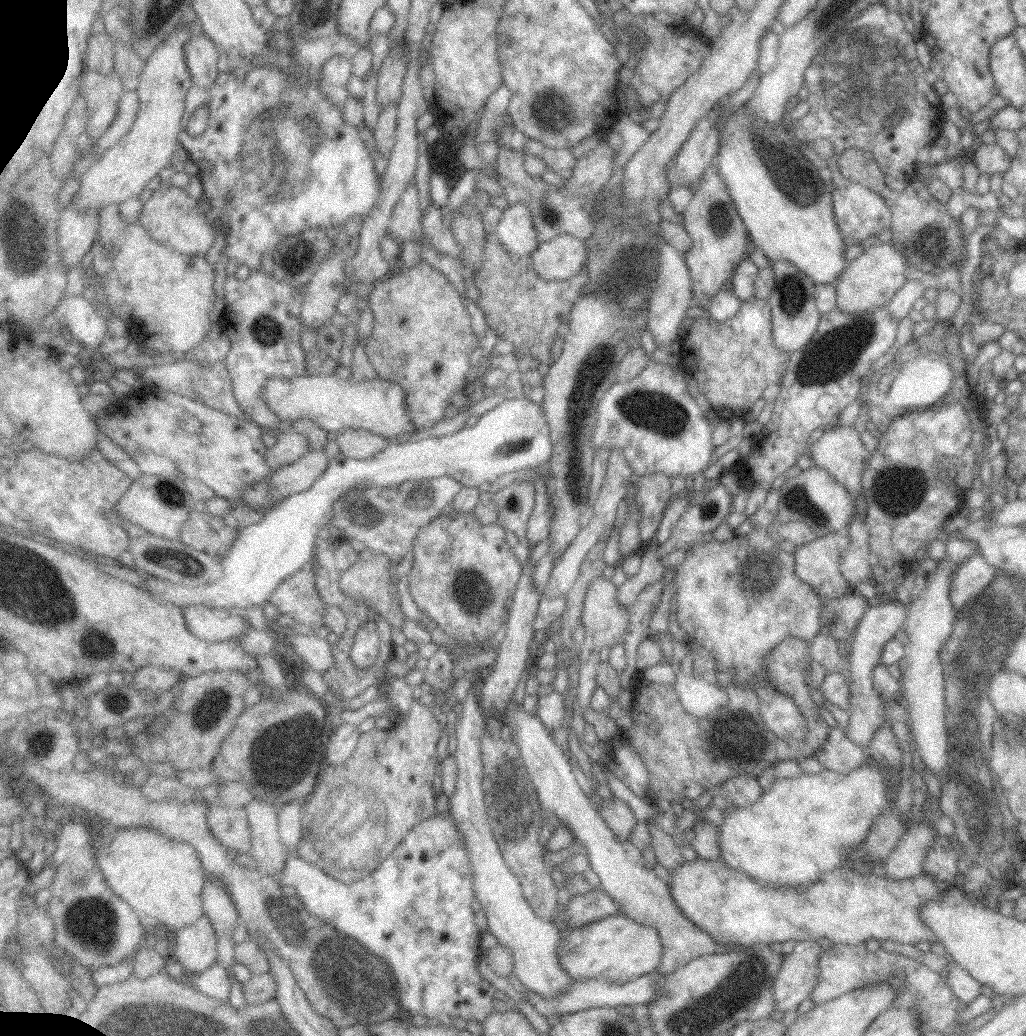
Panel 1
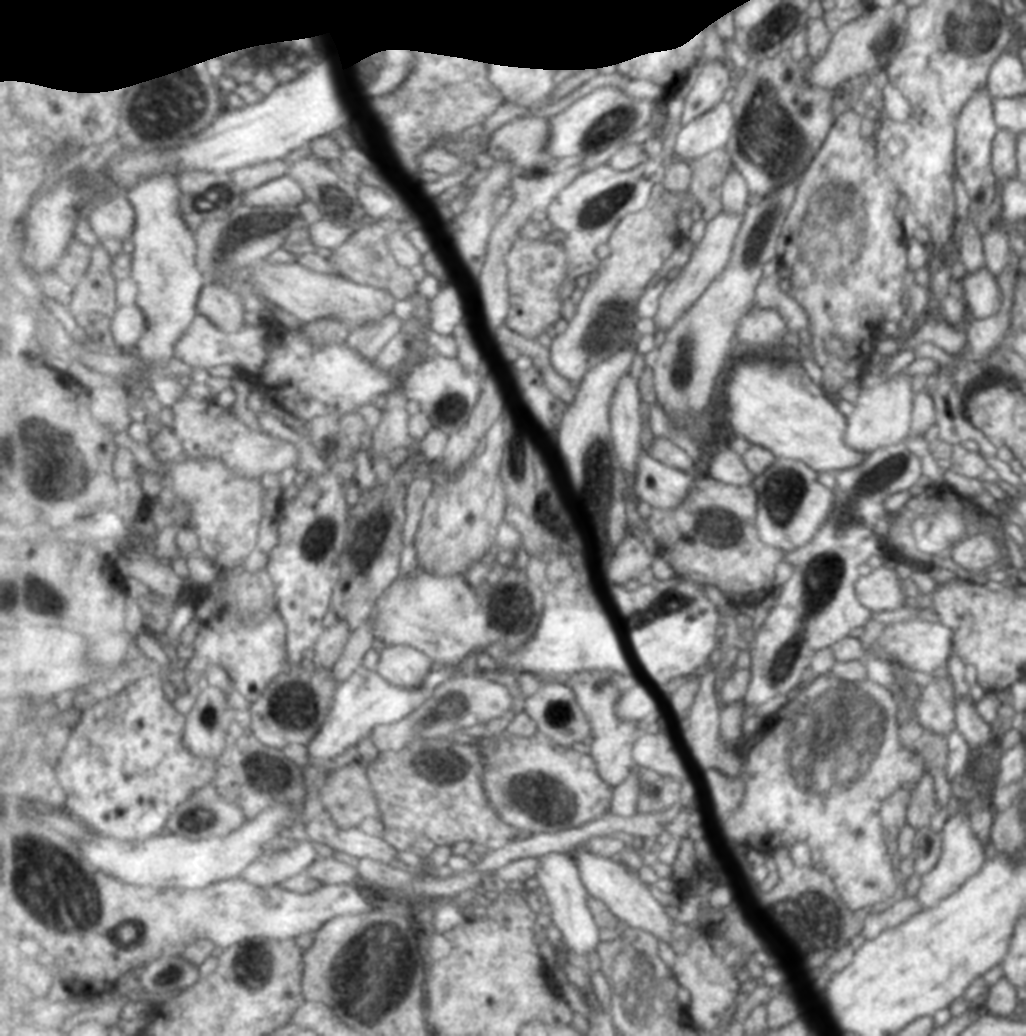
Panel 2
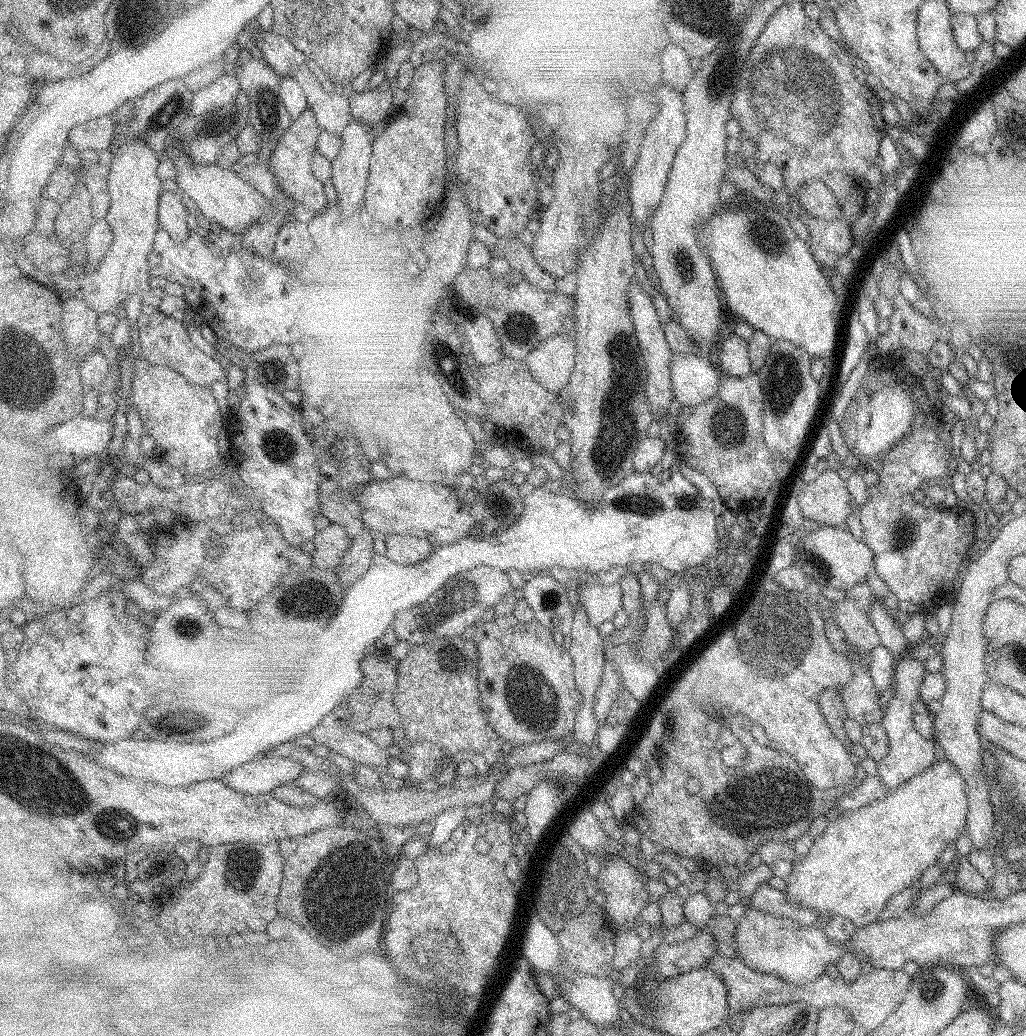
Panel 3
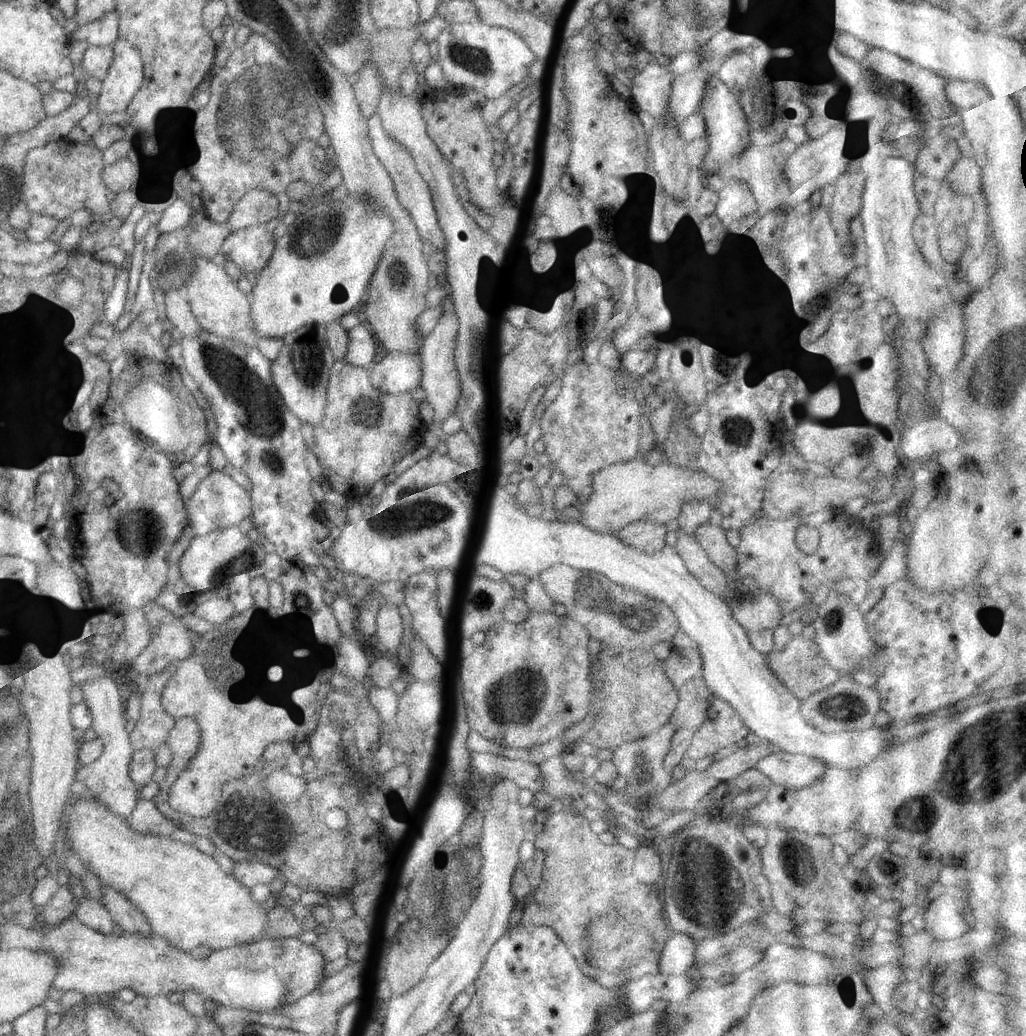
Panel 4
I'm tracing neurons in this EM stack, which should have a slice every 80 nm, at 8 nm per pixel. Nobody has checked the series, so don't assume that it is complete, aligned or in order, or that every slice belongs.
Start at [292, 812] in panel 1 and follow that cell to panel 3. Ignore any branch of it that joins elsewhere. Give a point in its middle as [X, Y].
[377, 971]

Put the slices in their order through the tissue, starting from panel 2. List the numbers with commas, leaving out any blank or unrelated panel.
2, 3, 4, 1

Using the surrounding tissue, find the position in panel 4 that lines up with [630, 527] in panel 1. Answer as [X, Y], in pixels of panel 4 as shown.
[389, 635]

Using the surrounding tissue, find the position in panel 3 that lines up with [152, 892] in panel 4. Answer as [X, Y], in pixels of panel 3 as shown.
[882, 867]

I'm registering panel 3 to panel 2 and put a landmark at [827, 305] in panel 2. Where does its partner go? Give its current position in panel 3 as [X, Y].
[803, 161]

